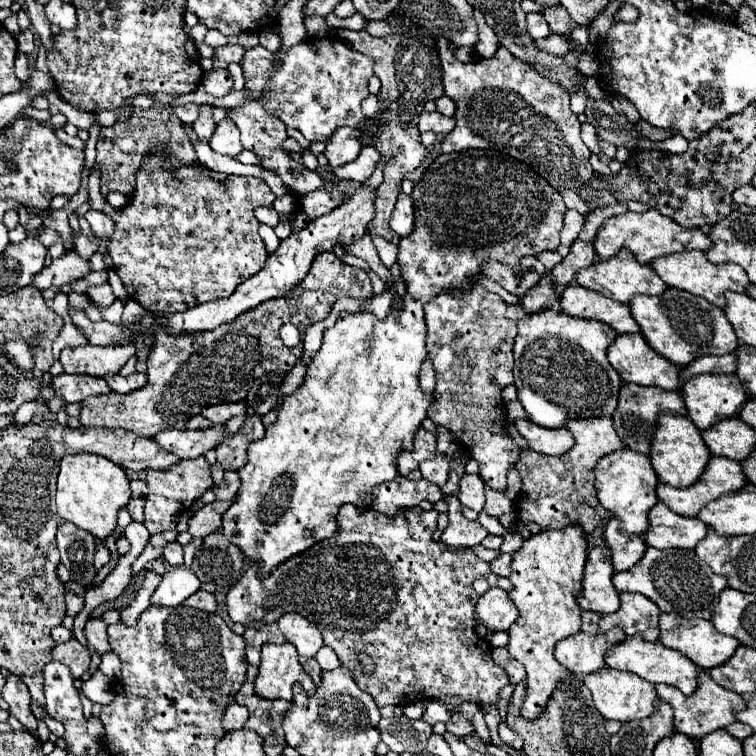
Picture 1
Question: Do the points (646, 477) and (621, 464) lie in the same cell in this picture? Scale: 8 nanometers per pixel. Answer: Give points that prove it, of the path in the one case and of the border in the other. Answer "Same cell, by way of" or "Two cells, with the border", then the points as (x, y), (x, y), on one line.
Same cell, by way of (636, 470)

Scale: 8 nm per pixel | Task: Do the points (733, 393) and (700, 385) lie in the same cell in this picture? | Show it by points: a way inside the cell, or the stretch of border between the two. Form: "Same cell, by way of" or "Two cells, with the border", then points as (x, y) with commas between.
Same cell, by way of (717, 389)

